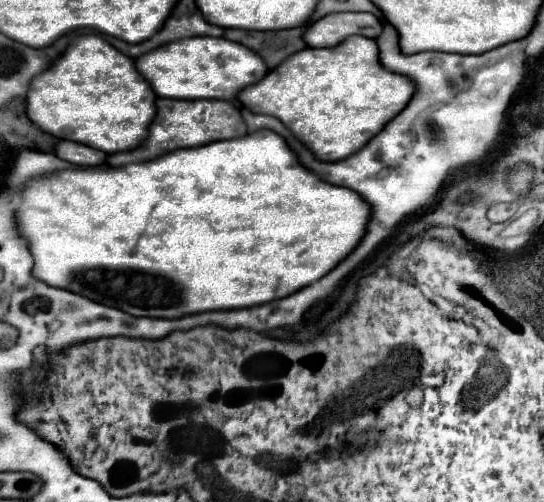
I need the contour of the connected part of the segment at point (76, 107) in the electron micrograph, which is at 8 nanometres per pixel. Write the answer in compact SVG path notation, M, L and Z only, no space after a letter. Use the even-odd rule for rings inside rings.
M83 34L69 44L49 72L31 82L27 114L43 132L115 154L143 144L157 112L155 100L157 94L137 72L133 58L97 34Z

